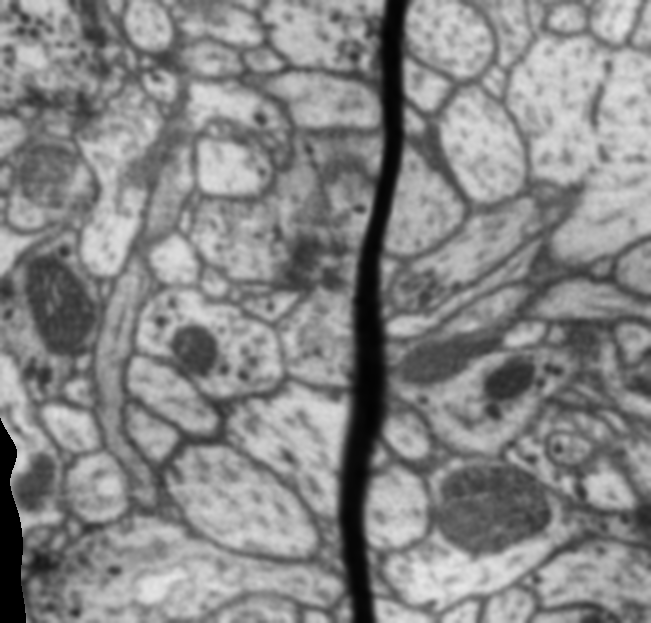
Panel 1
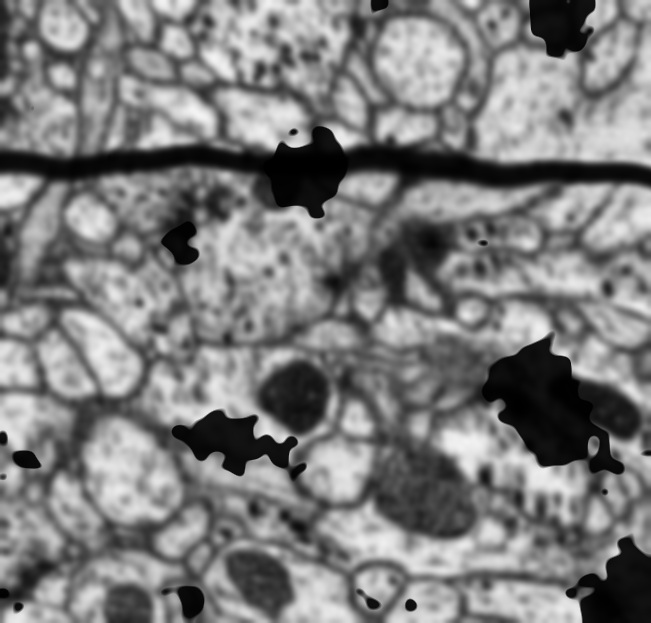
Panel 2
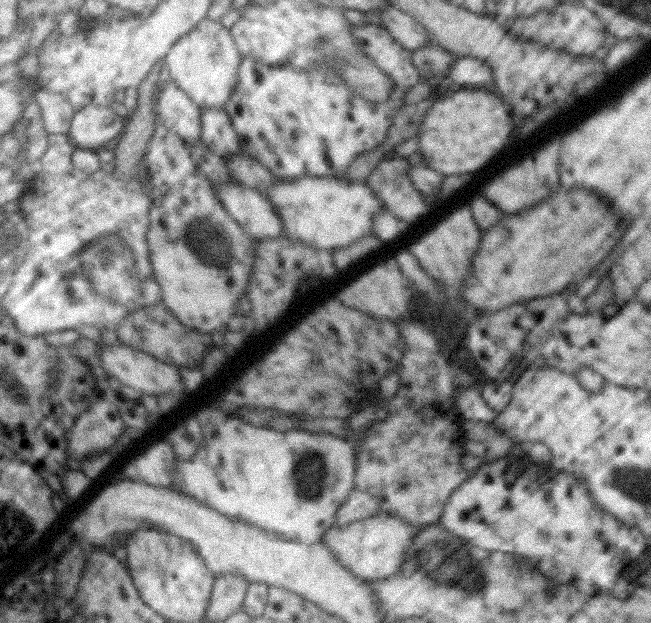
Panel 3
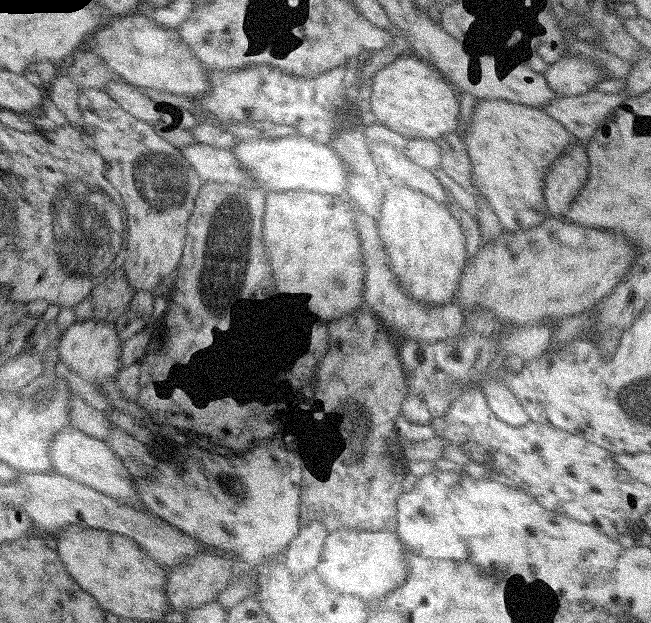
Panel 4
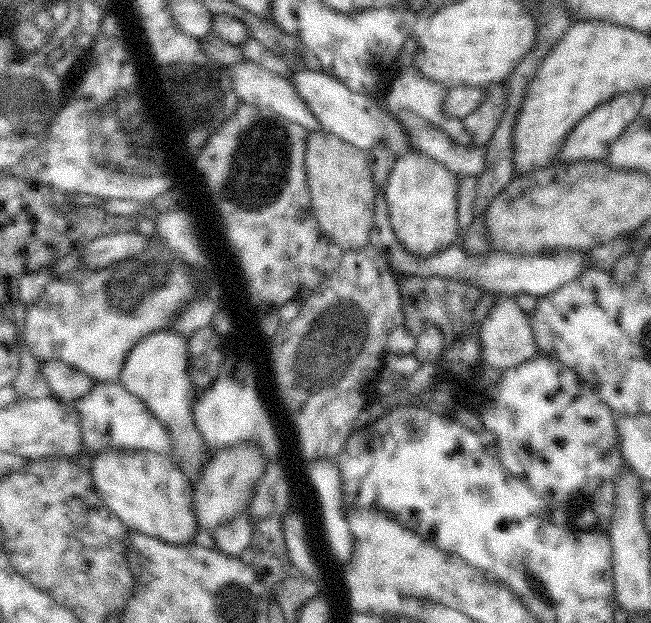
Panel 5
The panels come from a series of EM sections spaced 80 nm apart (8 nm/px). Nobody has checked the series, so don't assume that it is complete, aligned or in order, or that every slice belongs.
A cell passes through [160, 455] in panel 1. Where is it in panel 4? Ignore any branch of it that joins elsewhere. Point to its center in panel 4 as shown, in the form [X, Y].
[13, 427]

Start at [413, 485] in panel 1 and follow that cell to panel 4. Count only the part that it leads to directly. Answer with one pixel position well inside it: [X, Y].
[370, 562]

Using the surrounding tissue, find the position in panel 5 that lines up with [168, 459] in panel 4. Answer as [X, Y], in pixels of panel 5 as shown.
[230, 347]

